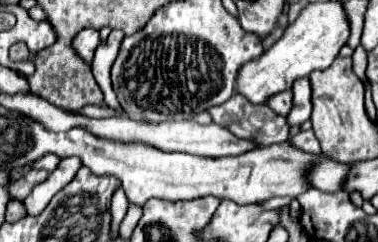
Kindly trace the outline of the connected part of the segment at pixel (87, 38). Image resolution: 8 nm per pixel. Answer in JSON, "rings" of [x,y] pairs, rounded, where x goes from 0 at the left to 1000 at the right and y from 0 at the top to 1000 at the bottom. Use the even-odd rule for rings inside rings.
{"rings":[[[235,116],[235,124],[209,132],[209,140],[198,149],[198,165],[193,165],[198,215],[209,215],[209,231],[220,231],[230,264],[241,256],[257,182],[262,182],[262,132],[257,132],[251,116]]]}

